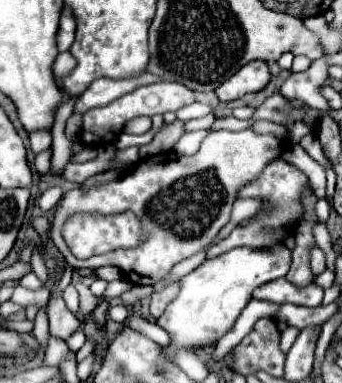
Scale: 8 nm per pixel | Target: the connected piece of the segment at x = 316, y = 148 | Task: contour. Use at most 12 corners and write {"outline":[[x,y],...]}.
{"outline":[[313,133],[305,135],[299,145],[321,165],[325,163],[321,143]]}

